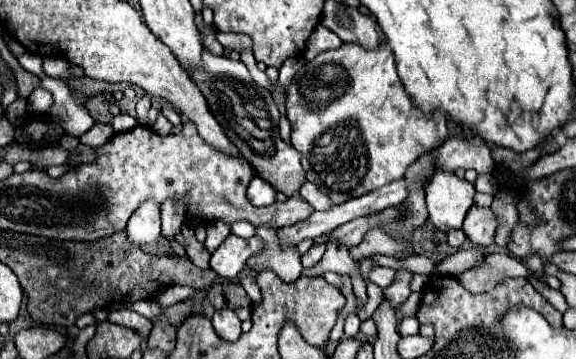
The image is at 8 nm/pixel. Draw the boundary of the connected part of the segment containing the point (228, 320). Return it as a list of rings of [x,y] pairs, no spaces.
[[[223,308],[223,310],[217,310],[215,316],[213,316],[213,328],[215,332],[227,340],[227,342],[233,342],[241,336],[241,320],[235,316],[233,310],[229,308]]]

